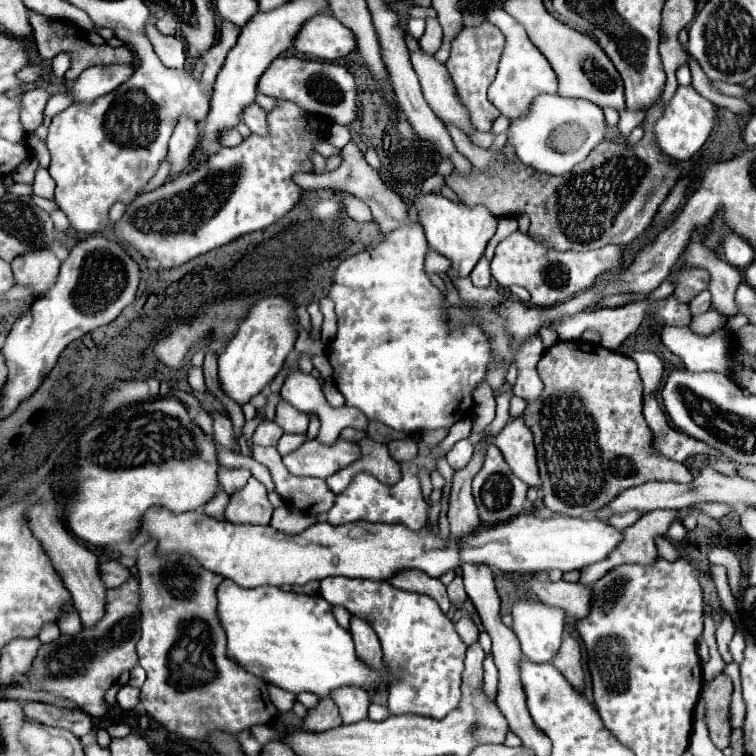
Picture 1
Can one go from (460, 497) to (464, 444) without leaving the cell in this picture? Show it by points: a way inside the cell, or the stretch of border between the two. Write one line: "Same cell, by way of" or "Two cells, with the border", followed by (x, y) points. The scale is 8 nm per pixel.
Two cells, with the border (454, 470), (462, 469), (463, 467), (465, 467), (465, 465), (467, 465), (467, 463), (469, 463), (471, 457), (473, 456), (473, 443)

